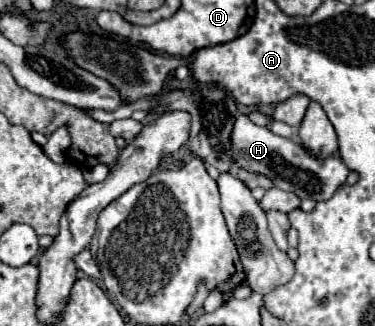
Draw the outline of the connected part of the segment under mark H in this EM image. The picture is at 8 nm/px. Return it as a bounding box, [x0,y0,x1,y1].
[231,115,349,201]

